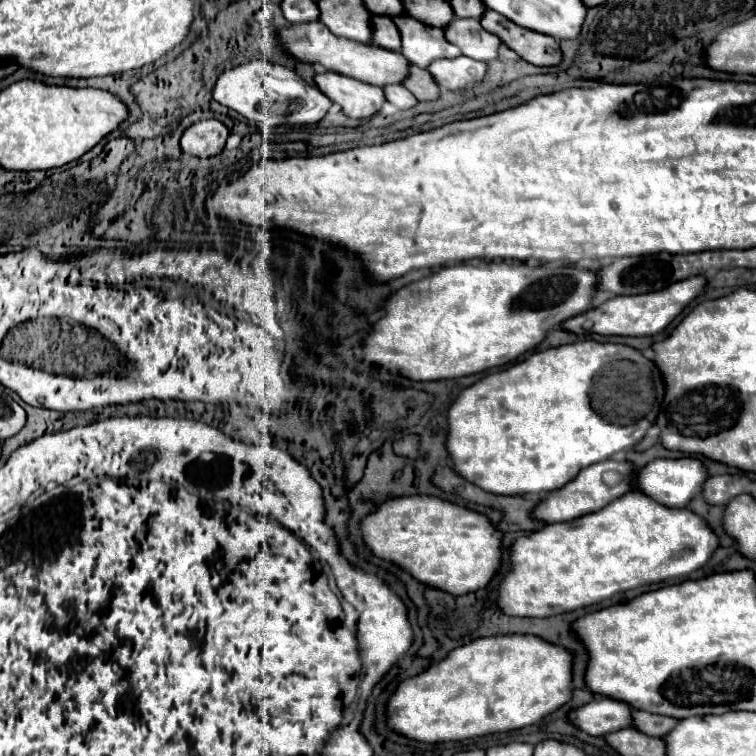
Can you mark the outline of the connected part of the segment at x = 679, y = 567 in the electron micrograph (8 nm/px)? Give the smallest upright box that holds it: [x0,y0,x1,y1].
[499,490,719,616]

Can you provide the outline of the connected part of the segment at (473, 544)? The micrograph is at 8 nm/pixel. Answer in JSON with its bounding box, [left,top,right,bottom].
[361,496,503,596]

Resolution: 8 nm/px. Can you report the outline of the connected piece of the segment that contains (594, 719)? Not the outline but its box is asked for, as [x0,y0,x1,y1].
[569,698,633,736]

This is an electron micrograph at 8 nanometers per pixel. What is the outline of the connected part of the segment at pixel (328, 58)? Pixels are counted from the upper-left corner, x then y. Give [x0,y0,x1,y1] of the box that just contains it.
[279,22,409,88]

